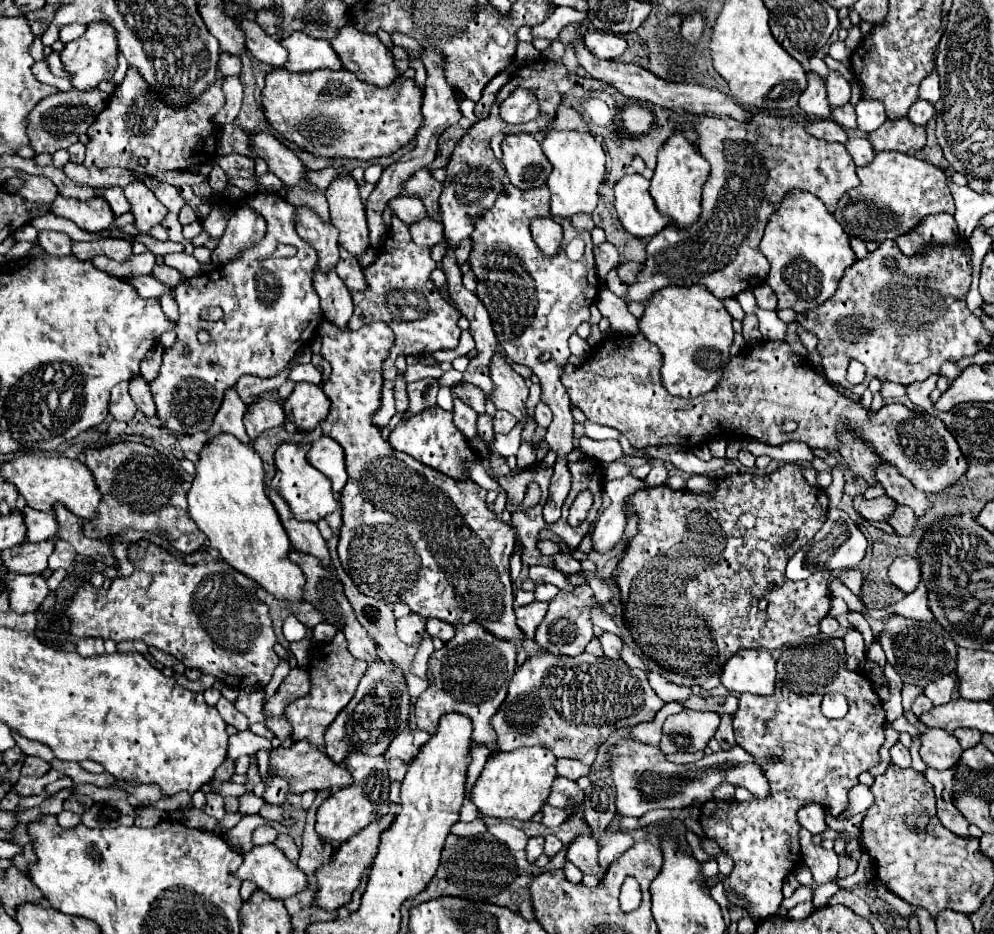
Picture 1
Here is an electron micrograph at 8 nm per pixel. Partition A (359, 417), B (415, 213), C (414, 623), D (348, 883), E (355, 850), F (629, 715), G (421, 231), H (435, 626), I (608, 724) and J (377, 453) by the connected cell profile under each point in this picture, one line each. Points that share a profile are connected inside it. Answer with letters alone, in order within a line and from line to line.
A J
B
C
D E
F I
G
H

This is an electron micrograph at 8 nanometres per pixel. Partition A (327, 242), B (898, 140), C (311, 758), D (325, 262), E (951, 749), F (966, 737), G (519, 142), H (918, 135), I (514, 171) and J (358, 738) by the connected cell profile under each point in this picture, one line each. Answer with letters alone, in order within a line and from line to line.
A D
B H
C
E
F
G I
J

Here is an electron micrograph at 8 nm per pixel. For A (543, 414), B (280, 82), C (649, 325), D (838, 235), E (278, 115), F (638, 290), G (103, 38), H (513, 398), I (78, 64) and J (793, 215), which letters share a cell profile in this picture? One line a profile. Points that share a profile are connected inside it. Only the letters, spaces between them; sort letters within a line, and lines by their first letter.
A
B E
C
D J
F
G I
H

